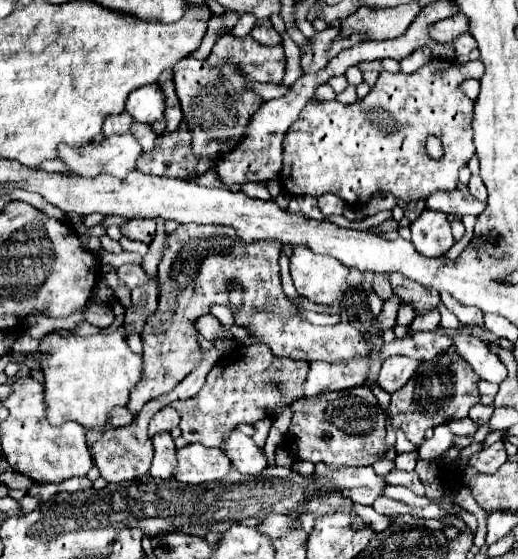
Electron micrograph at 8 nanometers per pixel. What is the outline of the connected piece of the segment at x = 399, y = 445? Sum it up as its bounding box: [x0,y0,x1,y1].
[395,429,418,454]

